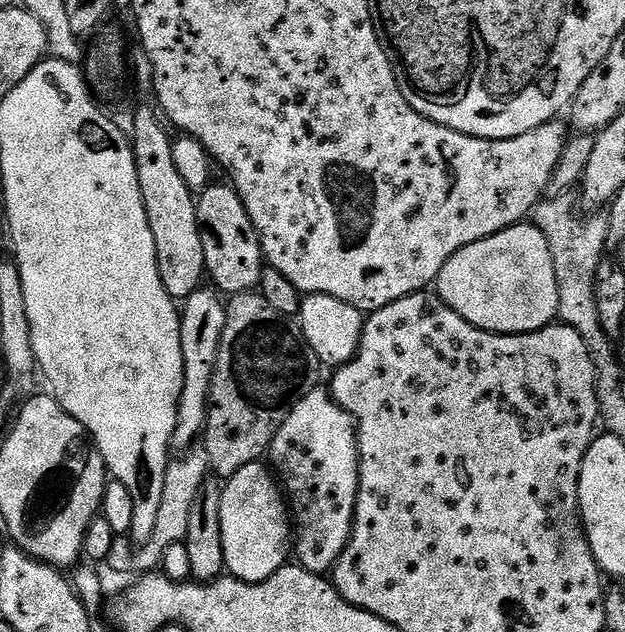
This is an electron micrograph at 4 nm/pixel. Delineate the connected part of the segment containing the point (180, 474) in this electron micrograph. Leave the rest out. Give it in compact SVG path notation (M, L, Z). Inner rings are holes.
M194 445L180 455L182 456L179 458L176 456L170 460L168 469L164 473L162 504L159 505L158 516L155 517L153 534L145 543L136 548L135 555L127 551L126 540L118 537L107 560L107 563L114 569L126 571L132 575L152 572L160 566L162 554L166 551L167 546L184 540L195 496L198 495L201 486L205 484L205 480L210 478L211 468L204 445Z

